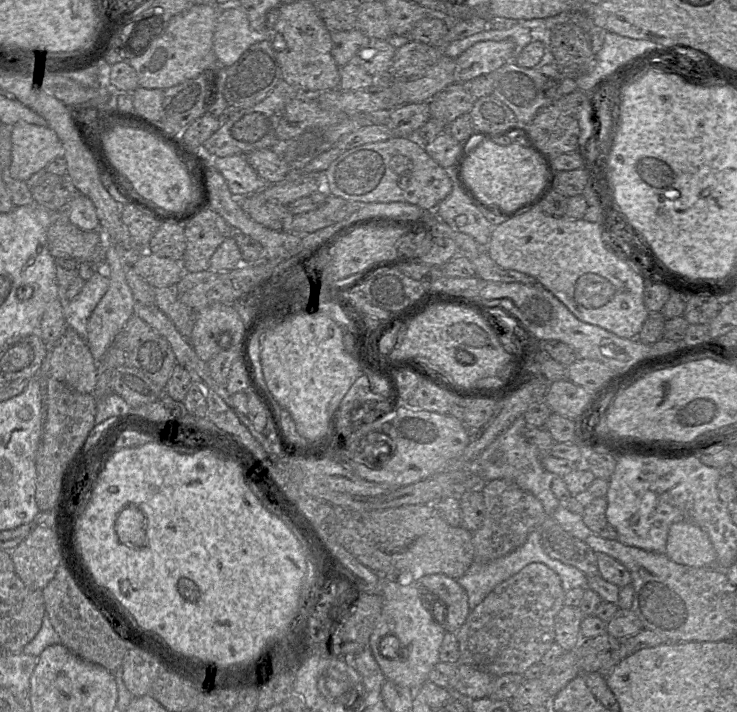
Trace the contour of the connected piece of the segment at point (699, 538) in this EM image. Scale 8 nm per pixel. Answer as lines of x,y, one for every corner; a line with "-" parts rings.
686,521
670,526
665,555
681,565
716,567
716,551
708,534
699,526

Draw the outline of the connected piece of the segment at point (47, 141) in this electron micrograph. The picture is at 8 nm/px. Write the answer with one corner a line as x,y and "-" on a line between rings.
18,121
13,125
11,142
9,174
22,182
46,169
56,158
64,157
64,148
57,134
48,126

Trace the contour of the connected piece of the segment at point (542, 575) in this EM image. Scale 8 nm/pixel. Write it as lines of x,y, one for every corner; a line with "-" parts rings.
530,563
521,569
518,573
497,585
485,599
470,611
465,623
455,633
460,651
459,663
464,663
473,666
477,669
483,670
493,677
499,677
505,674
519,674
522,675
530,666
539,663
543,655
550,649
555,642
554,620
558,612
564,606
565,592
563,590
561,579
559,575
543,563

